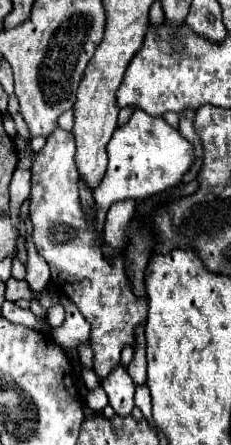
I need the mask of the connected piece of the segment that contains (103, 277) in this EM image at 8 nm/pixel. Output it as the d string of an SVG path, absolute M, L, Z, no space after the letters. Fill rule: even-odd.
M62 128L46 138L40 152L32 162L32 190L30 190L30 220L34 226L32 240L40 256L48 262L52 284L78 306L90 324L90 346L94 350L92 370L102 382L110 368L120 364L120 352L126 344L134 344L134 326L146 320L146 298L136 298L126 282L124 252L120 250L114 264L102 258L104 240L96 240L94 224L84 220L78 192L79 173L74 156L76 144L72 132Z

